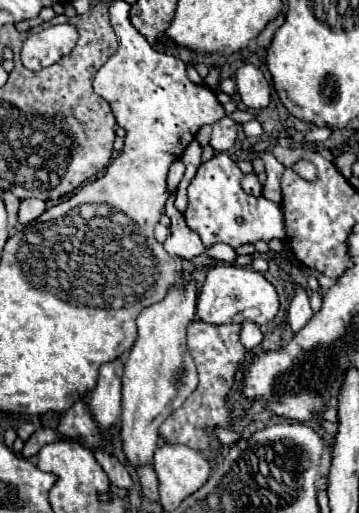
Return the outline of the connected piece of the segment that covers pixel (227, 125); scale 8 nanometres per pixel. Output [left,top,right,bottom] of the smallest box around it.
[211,117,239,151]

